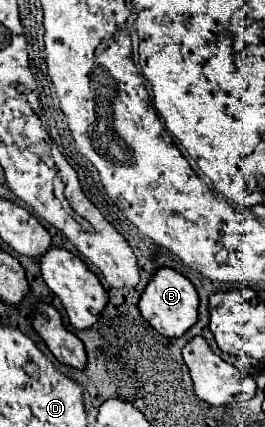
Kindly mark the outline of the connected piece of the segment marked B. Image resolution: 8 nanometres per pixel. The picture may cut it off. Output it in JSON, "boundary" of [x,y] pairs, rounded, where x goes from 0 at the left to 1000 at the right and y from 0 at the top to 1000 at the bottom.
{"boundary":[[[611,625],[543,677],[521,724],[536,742],[619,789],[679,789],[747,752],[747,686],[694,644],[642,625]]]}

